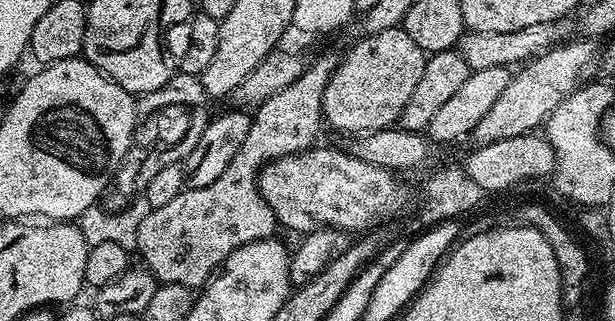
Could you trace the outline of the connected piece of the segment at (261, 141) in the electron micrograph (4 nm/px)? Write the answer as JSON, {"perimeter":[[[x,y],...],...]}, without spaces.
{"perimeter":[[[319,55],[313,63],[308,62],[303,68],[301,77],[293,81],[293,85],[285,85],[281,93],[273,93],[265,102],[258,104],[251,115],[249,133],[245,137],[241,149],[237,149],[233,161],[225,168],[225,173],[213,181],[213,185],[204,187],[187,187],[173,201],[166,205],[153,207],[137,232],[136,248],[143,254],[142,262],[147,270],[152,271],[159,283],[185,285],[199,289],[222,267],[223,263],[241,245],[249,245],[258,239],[270,239],[276,234],[277,224],[273,209],[261,197],[259,192],[259,172],[266,163],[280,159],[286,155],[300,155],[316,146],[319,126],[324,126],[323,98],[325,85],[329,85],[329,77],[335,72],[336,56]]]}

